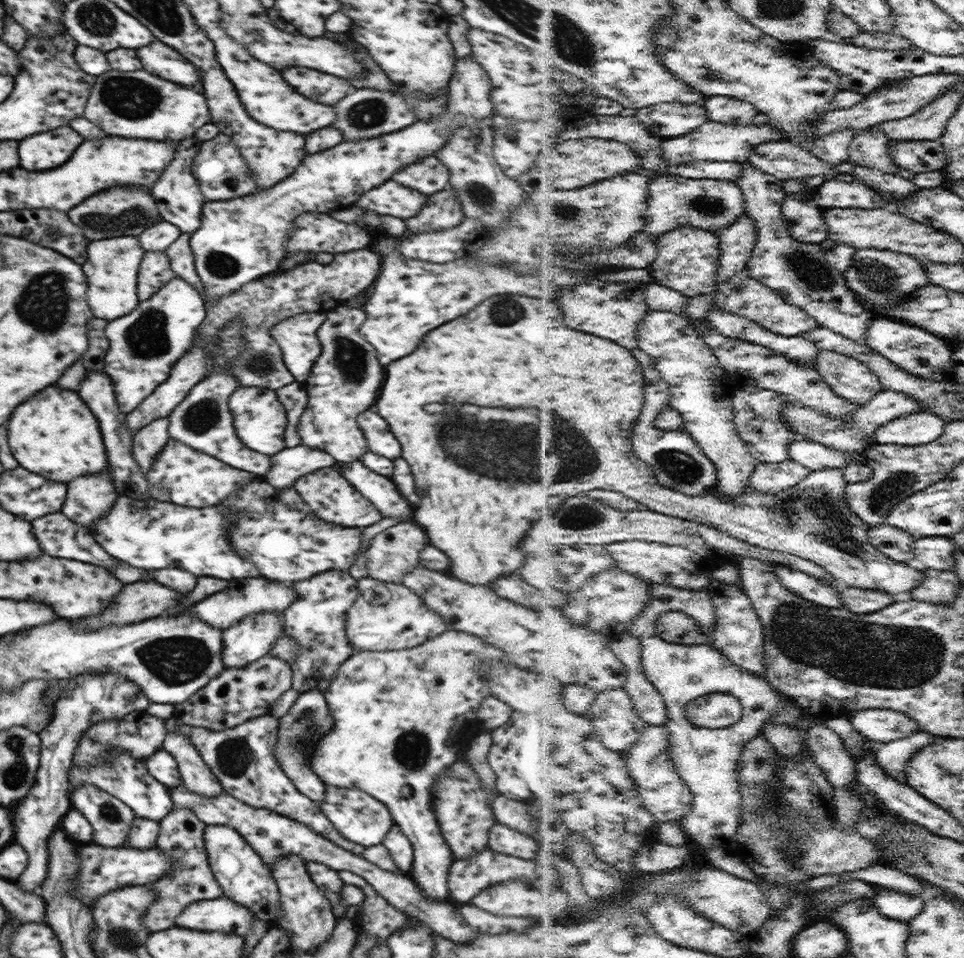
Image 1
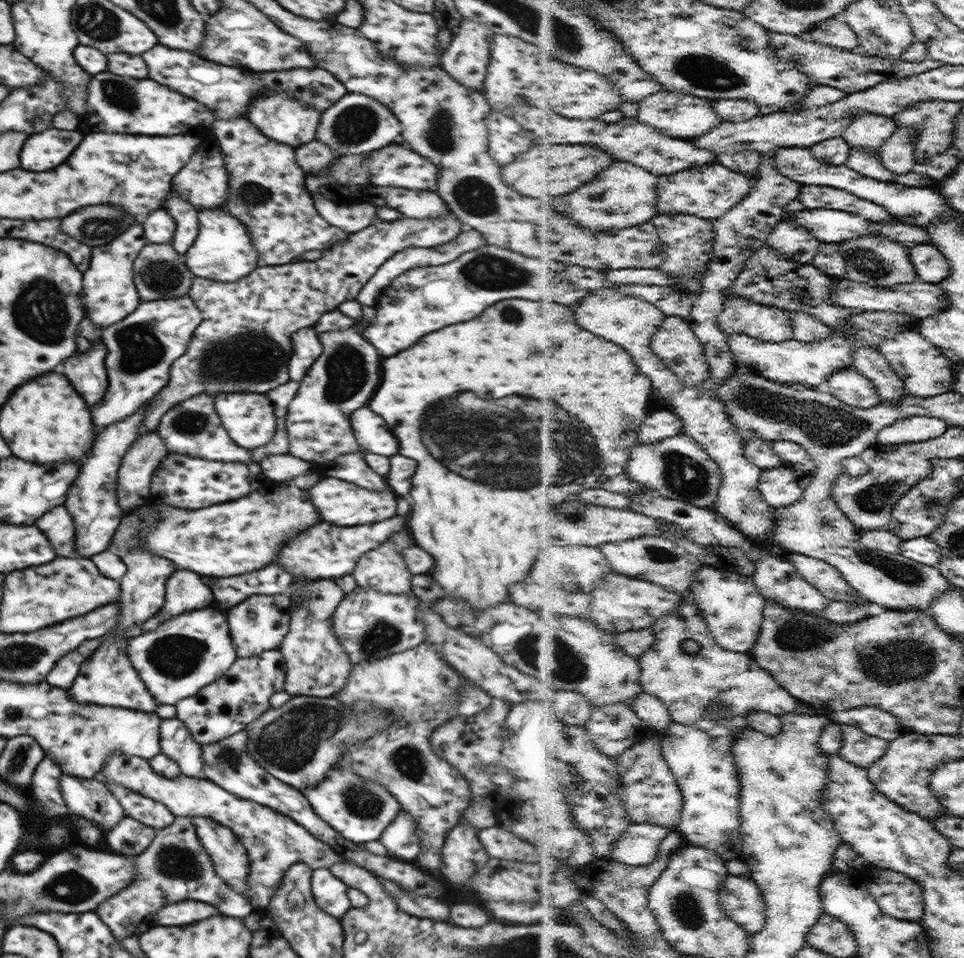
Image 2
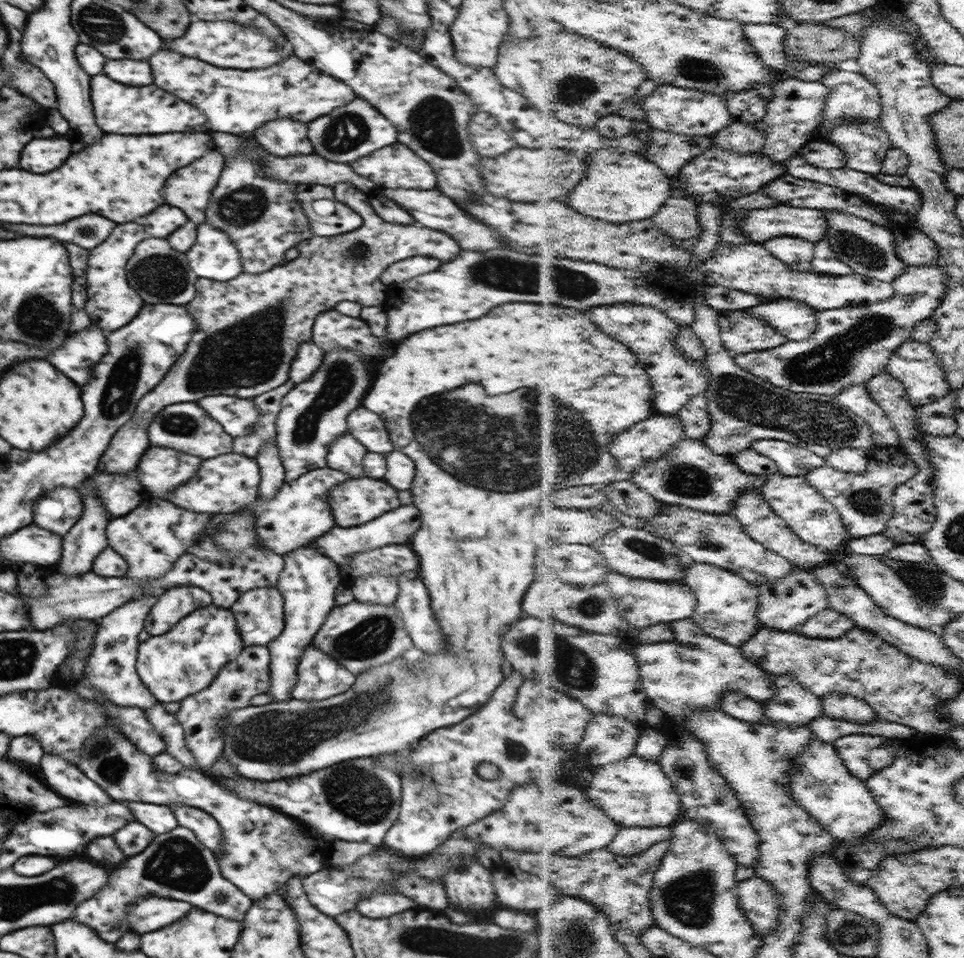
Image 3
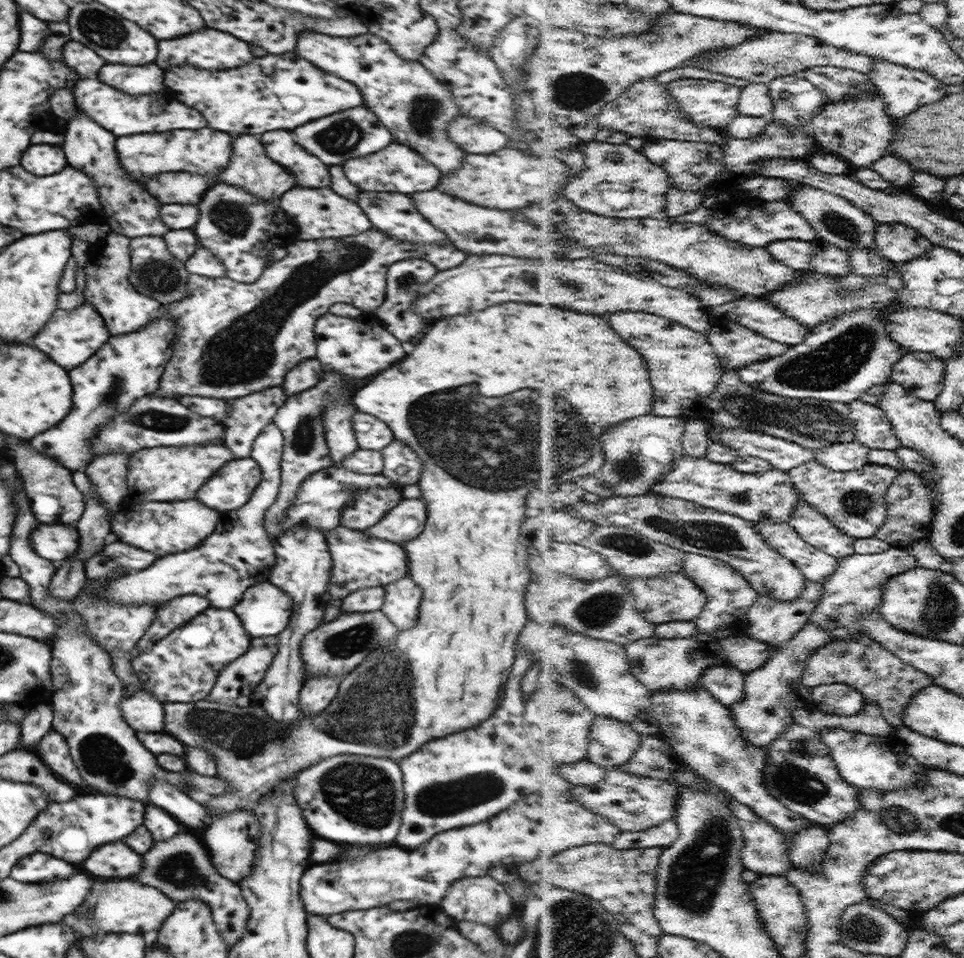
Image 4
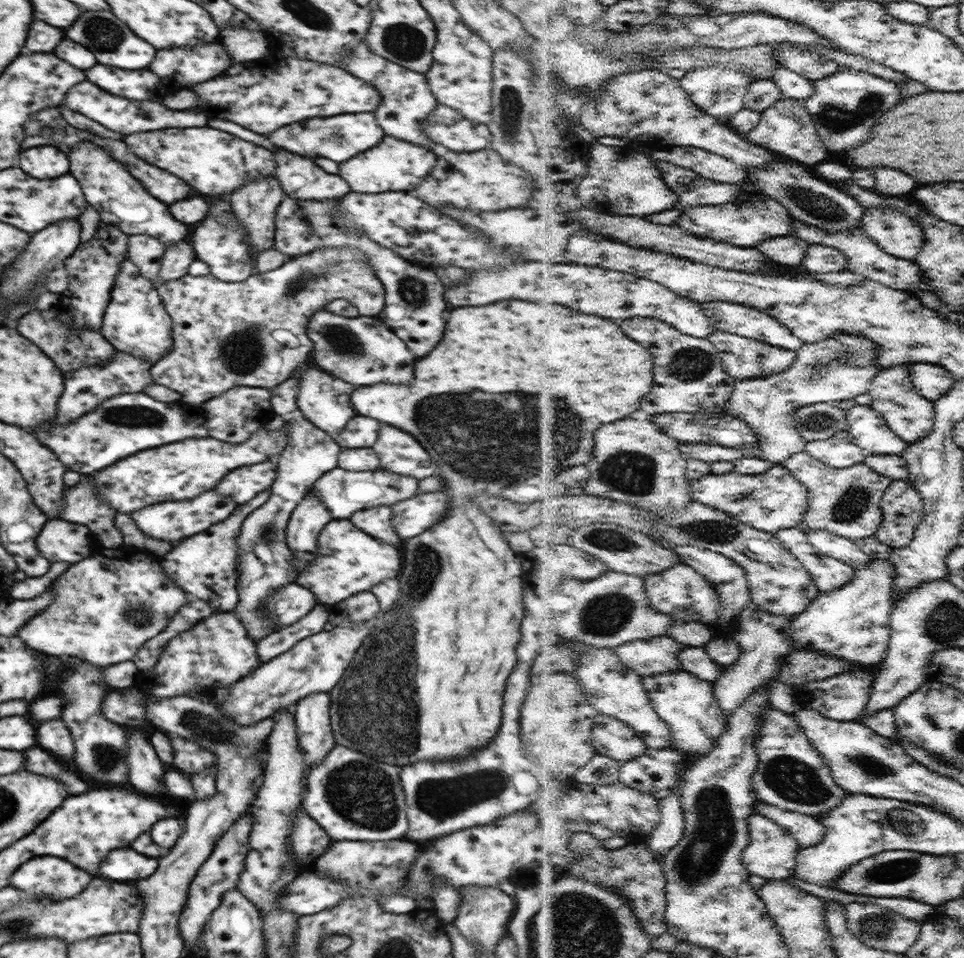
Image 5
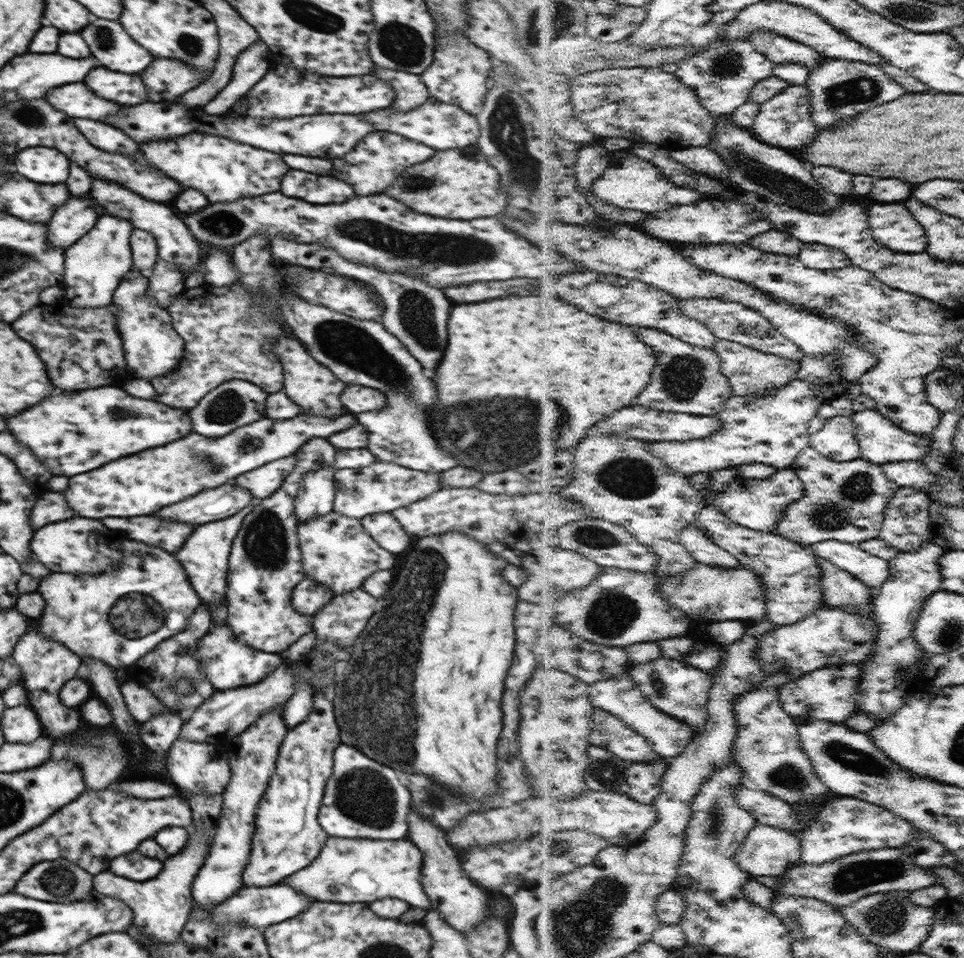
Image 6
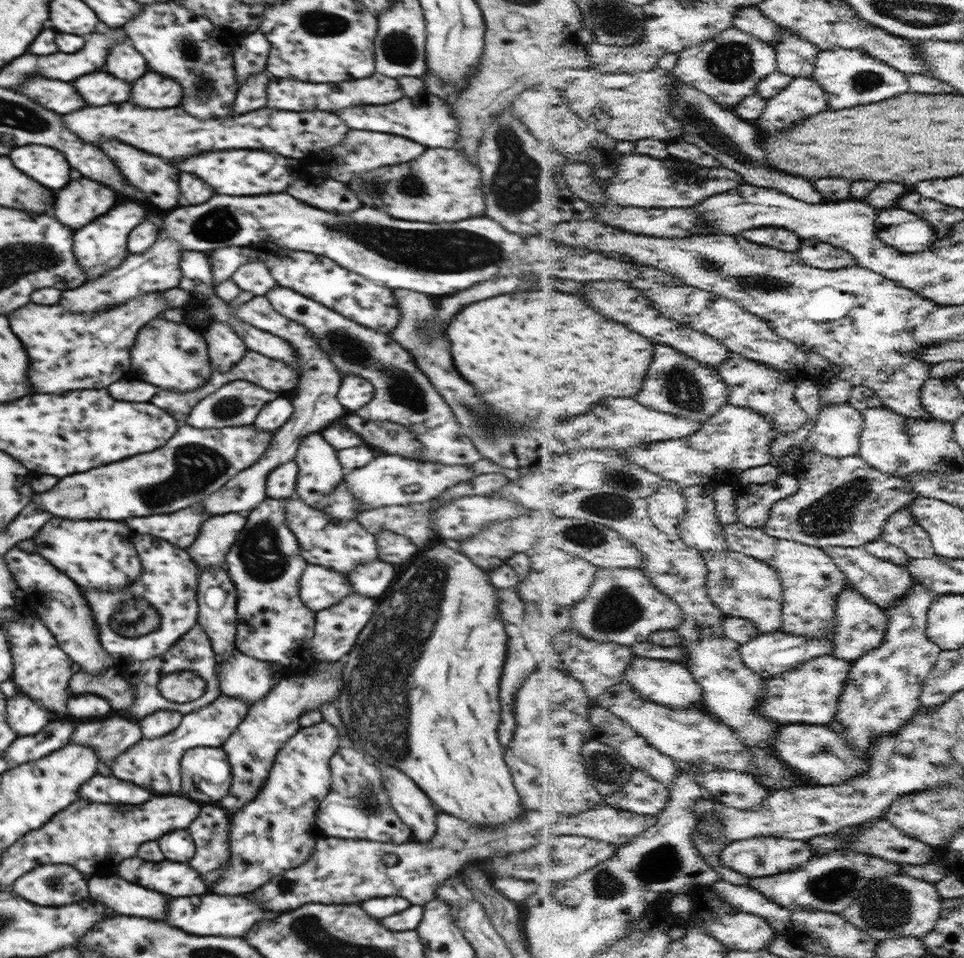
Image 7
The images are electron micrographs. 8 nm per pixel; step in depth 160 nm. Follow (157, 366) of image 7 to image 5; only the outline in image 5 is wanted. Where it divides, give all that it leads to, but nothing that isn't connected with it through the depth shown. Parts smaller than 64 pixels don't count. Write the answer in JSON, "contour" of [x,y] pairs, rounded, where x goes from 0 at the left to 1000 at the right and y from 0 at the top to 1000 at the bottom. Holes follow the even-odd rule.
{"contour":[[[135,270],[126,273],[105,343],[119,366],[158,379],[168,375],[179,360],[177,331],[172,327],[161,295],[145,287],[144,280]]]}

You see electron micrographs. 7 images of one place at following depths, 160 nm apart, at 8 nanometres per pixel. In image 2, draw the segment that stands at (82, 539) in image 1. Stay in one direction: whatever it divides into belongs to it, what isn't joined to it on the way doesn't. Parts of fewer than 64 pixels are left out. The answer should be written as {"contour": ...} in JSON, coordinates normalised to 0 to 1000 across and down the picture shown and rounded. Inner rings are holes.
{"contour":[[[60,527],[46,535],[36,548],[48,558],[60,581],[79,582],[78,547],[66,527]]]}

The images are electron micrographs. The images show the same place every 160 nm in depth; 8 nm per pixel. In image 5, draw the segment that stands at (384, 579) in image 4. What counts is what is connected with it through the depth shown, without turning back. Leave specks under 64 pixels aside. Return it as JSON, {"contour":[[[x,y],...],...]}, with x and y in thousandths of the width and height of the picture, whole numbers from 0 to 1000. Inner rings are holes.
{"contour":[[[344,542],[329,559],[329,579],[326,589],[320,589],[320,593],[315,593],[315,597],[310,599],[308,609],[320,616],[323,616],[329,628],[341,633],[355,628],[372,618],[383,617],[389,610],[397,605],[413,602],[413,595],[416,595],[418,585],[415,585],[416,574],[411,574],[409,570],[400,568],[396,564],[392,564],[373,553],[363,542],[349,543]]]}

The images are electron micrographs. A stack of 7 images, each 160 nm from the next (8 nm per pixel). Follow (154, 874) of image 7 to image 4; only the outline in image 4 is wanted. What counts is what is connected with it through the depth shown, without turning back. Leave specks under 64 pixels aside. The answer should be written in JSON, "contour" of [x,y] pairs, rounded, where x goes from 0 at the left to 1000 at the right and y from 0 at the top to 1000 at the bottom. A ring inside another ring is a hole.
{"contour":[[[127,879],[108,881],[95,889],[93,898],[88,898],[87,904],[93,912],[106,914],[112,919],[137,916],[148,907],[148,894],[133,885]]]}

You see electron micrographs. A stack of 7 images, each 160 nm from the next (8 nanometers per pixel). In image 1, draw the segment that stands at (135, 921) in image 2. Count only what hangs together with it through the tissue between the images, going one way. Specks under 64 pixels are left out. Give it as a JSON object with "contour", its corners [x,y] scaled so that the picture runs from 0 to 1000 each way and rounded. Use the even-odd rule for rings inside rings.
{"contour":[[[187,840],[180,841],[178,848],[165,859],[166,873],[164,873],[162,885],[177,894],[182,901],[177,904],[177,909],[168,918],[152,923],[161,931],[162,939],[149,952],[149,958],[146,961],[158,974],[180,968],[183,956],[189,954],[191,946],[199,942],[207,942],[207,939],[231,936],[231,927],[220,912],[213,886],[212,868],[215,861],[201,851],[199,846],[189,843]]]}

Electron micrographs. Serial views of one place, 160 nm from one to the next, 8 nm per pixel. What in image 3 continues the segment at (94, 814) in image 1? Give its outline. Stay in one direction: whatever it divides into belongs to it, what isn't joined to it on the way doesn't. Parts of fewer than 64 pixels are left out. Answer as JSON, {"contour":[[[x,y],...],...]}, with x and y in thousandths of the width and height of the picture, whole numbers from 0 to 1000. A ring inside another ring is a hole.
{"contour":[[[45,786],[39,800],[39,808],[44,810],[46,817],[68,835],[85,837],[89,841],[108,841],[118,837],[112,827],[89,811],[79,799],[59,787]]]}

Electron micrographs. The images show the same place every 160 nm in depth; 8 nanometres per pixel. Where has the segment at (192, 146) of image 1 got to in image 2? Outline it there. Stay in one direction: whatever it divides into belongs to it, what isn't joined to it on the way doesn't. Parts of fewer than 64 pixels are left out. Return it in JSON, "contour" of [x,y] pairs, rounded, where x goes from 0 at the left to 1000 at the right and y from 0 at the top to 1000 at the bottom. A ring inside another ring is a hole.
{"contour":[[[177,197],[169,217],[175,221],[175,224],[184,234],[176,254],[183,263],[191,266],[199,257],[199,254],[203,252],[206,243],[206,230],[204,227],[206,220],[194,209],[191,209],[186,200],[182,200],[182,197]]]}

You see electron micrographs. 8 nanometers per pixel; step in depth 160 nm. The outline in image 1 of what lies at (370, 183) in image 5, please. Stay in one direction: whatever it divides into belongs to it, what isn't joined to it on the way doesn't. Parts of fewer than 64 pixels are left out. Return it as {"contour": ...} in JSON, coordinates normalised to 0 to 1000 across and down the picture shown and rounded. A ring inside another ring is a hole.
{"contour":[[[448,162],[432,171],[425,171],[423,175],[415,175],[415,180],[407,184],[407,188],[446,205],[465,196],[466,178]]]}

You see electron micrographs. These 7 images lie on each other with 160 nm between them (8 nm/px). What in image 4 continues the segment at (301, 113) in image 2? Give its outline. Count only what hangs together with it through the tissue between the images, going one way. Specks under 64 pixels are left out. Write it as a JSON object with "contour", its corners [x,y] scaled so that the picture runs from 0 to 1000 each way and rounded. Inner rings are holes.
{"contour":[[[297,136],[273,138],[270,148],[276,154],[275,160],[286,167],[307,185],[308,194],[315,196],[338,196],[344,187],[340,173],[334,171],[328,163],[320,161],[305,148],[305,142]]]}

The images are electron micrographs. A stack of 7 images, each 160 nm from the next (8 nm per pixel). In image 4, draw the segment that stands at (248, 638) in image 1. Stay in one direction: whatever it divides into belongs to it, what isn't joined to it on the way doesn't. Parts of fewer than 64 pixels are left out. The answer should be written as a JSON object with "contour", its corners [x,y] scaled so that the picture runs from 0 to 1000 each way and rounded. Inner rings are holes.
{"contour":[[[278,605],[256,614],[241,637],[260,665],[286,664],[301,649],[304,624]]]}

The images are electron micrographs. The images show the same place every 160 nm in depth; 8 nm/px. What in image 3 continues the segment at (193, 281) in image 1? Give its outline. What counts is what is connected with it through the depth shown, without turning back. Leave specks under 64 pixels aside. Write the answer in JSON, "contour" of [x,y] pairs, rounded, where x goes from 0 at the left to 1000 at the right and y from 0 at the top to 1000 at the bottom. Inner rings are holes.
{"contour":[[[352,190],[345,194],[345,200],[351,211],[357,211],[378,228],[373,238],[343,247],[321,248],[311,257],[306,257],[310,263],[309,268],[283,278],[276,284],[251,285],[232,294],[207,289],[203,291],[203,310],[192,322],[201,333],[204,344],[200,347],[191,371],[176,383],[166,401],[143,419],[139,434],[117,454],[101,490],[114,495],[135,495],[140,491],[149,471],[157,466],[152,453],[158,438],[174,423],[203,420],[213,413],[224,412],[260,416],[295,401],[300,397],[300,382],[309,371],[310,360],[325,355],[324,342],[333,327],[345,324],[349,317],[357,314],[369,315],[377,322],[398,318],[402,301],[394,293],[394,286],[406,276],[427,267],[448,267],[459,273],[467,273],[477,263],[475,255],[461,242],[436,236],[400,234],[394,225],[388,223],[380,203],[367,196],[365,191]]]}

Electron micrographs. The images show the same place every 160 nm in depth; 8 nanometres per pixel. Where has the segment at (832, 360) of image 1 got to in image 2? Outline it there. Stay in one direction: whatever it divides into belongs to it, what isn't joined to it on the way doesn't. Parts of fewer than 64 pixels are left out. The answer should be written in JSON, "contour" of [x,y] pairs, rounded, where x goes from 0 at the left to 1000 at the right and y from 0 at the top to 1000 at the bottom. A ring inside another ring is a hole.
{"contour":[[[887,379],[863,392],[857,405],[884,424],[902,427],[916,421],[908,398],[888,385]]]}

